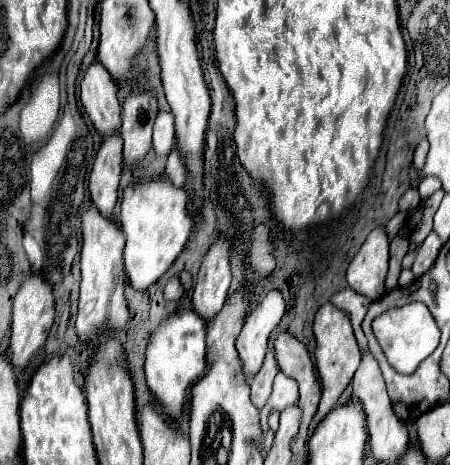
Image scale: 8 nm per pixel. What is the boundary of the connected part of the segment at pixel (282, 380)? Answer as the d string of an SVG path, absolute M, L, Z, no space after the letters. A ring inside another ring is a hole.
M279 371L277 377L275 377L273 393L271 393L271 397L269 397L264 407L259 412L259 423L262 430L261 448L264 444L264 436L269 430L267 417L269 417L271 409L275 409L275 411L281 413L285 407L295 405L298 399L299 390L297 381L295 381L293 377L289 377L289 375L285 375L283 371Z

